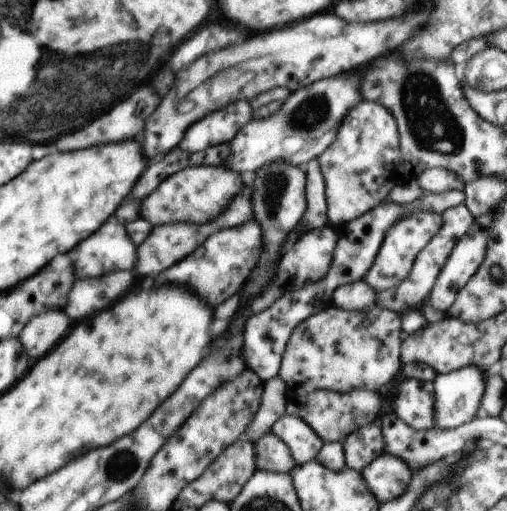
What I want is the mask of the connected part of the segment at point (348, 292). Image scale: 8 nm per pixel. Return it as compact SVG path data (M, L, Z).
M364 279L339 286L333 295L333 305L344 310L361 311L376 305L376 293Z

